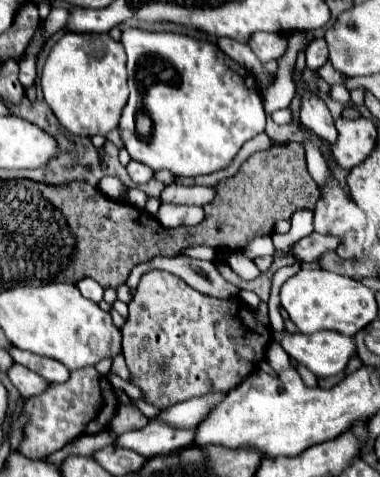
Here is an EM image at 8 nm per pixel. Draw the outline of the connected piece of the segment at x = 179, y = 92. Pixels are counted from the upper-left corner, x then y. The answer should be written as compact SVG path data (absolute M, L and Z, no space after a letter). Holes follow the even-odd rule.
M126 28L122 34L122 44L128 56L126 68L128 68L130 100L124 106L118 130L132 160L150 166L154 172L170 170L176 176L212 174L220 168L226 168L244 142L264 132L266 114L262 108L260 88L256 78L244 66L228 58L216 44L208 40L196 40L184 34L174 34L174 32L156 34L138 28ZM140 112L150 116L152 120L152 132L148 140L140 138L136 132L136 114Z

